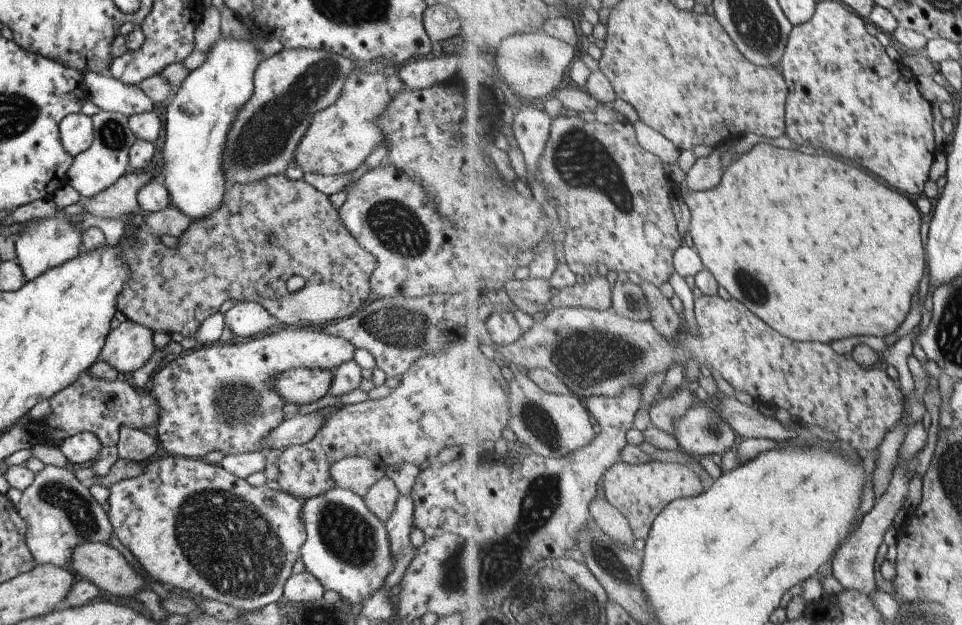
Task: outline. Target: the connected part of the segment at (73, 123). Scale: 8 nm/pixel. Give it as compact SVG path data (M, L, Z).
M71 113L58 122L58 137L63 150L72 158L87 150L92 141L92 120L83 113Z

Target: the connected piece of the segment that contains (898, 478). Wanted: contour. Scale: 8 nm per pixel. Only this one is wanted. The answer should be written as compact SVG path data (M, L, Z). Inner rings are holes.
M899 461L886 494L875 501L874 508L866 513L859 527L849 538L838 548L834 559L832 560L831 570L834 577L844 586L845 589L855 589L864 593L873 594L877 590L877 576L875 570L878 570L879 564L875 564L877 554L881 550L883 538L887 530L892 528L895 514L899 512L906 504L905 500L910 496L909 484L913 482L907 478L907 463Z

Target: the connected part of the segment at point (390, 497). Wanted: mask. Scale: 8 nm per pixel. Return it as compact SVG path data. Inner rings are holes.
M383 475L369 487L362 499L365 506L384 523L391 514L397 497L395 484L388 476Z

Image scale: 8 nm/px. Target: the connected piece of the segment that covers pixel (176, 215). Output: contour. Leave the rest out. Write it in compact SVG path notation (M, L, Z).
M170 205L167 209L161 209L156 213L143 213L146 228L150 230L159 240L161 234L178 236L189 226L192 218L183 214L177 207Z

